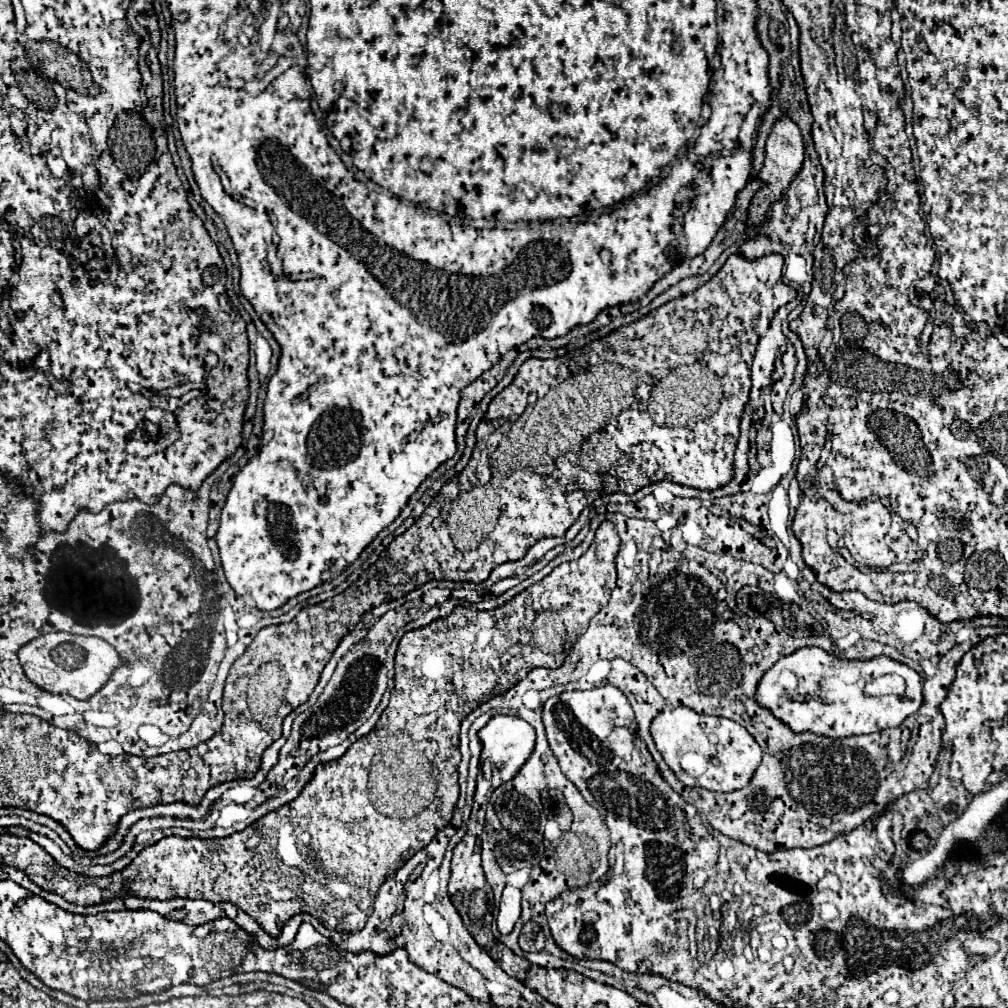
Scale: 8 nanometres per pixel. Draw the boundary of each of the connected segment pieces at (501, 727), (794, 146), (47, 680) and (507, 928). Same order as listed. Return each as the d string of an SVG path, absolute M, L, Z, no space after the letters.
M494 716L482 730L480 730L480 740L482 740L482 770L488 770L492 786L498 786L502 782L512 780L518 770L526 764L526 760L530 758L532 750L534 750L534 740L536 740L536 732L534 728L524 722L522 718L514 718L514 716Z
M778 118L766 140L764 166L758 178L794 178L804 160L804 144L798 126L790 118Z
M52 632L38 636L18 652L20 664L26 676L42 690L50 694L70 694L78 700L94 696L112 676L112 672L124 664L120 654L98 636L78 636L68 632Z
M508 886L502 894L502 900L500 900L500 914L498 914L498 930L500 934L510 934L516 920L520 918L520 890L514 890L512 886Z

